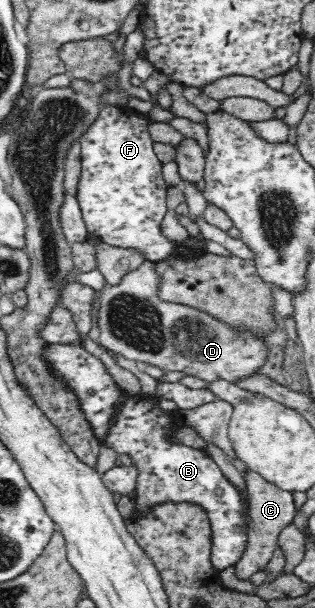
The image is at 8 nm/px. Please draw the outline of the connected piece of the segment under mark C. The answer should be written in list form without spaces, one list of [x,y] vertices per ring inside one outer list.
[[[245,467],[243,474],[246,483],[246,502],[248,504],[248,534],[247,547],[241,555],[241,559],[236,563],[237,577],[242,579],[250,579],[253,573],[257,573],[259,569],[263,569],[271,561],[273,552],[279,547],[277,540],[279,534],[285,527],[293,522],[295,517],[295,503],[291,492],[283,491],[261,475],[257,475],[255,471]]]

